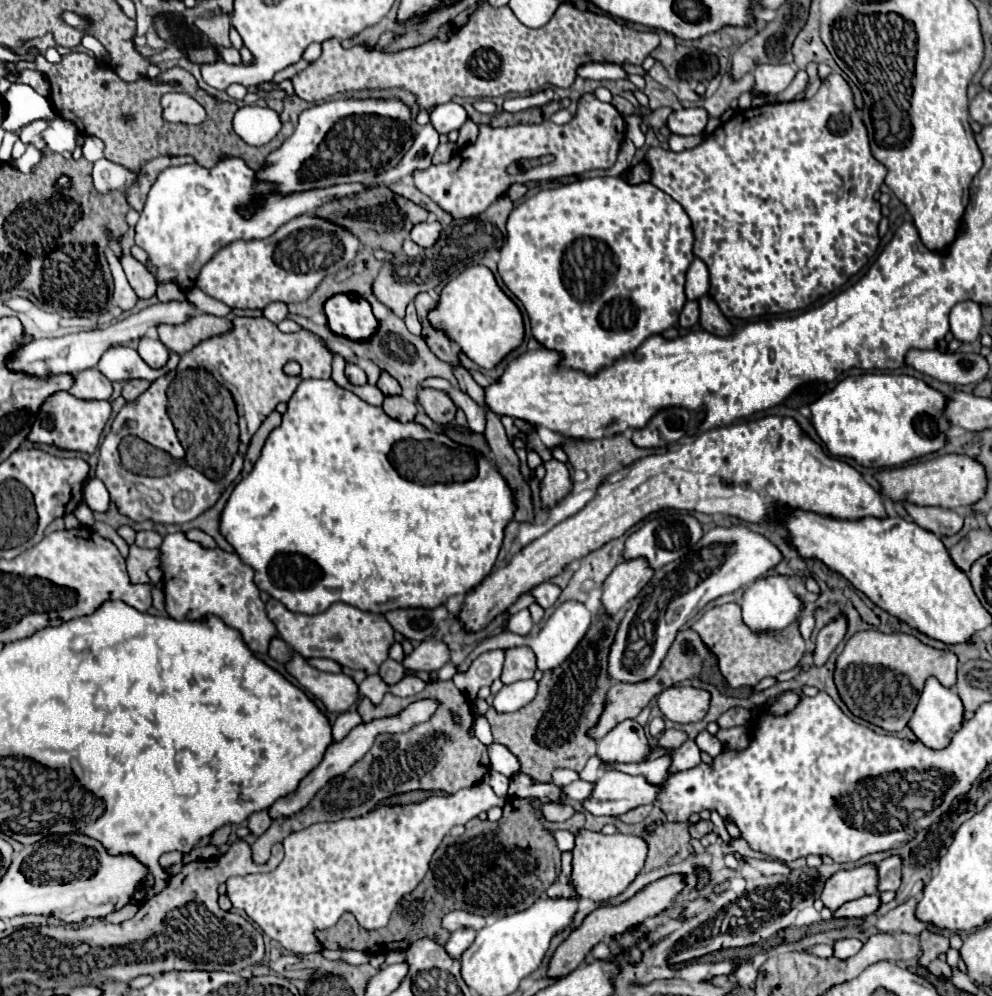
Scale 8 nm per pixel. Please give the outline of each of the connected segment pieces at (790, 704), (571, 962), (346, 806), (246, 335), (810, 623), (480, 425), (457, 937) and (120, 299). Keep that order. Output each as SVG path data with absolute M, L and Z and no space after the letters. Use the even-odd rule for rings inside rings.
M786 692L782 696L778 696L778 700L774 704L768 706L768 712L778 712L778 714L784 714L784 712L790 712L800 700L800 694L798 692Z
M670 874L670 876L664 876L652 884L648 884L646 888L642 888L640 892L636 892L630 900L618 904L618 906L600 906L596 908L594 912L590 912L582 926L576 928L560 946L558 950L554 952L552 960L550 960L550 970L548 970L548 976L550 978L564 978L568 976L572 970L576 970L584 958L590 954L590 950L602 942L604 938L614 938L614 936L624 936L628 930L632 928L638 928L638 926L644 926L644 922L648 918L654 918L658 916L660 912L668 910L672 904L674 904L674 898L678 896L678 892L684 888L684 876L682 874Z
M428 682L428 686L412 698L436 698L438 708L432 718L424 724L416 724L404 734L380 734L374 740L374 746L368 754L356 762L346 776L332 778L318 794L310 800L306 808L288 818L276 818L272 826L258 836L252 844L252 854L256 862L266 862L270 848L276 842L282 842L290 832L306 828L316 822L338 822L342 818L366 816L380 800L390 798L392 794L402 794L408 790L442 790L454 794L462 788L470 788L488 774L488 754L486 746L470 736L472 726L472 708L470 700L454 686L454 682ZM454 714L462 718L462 724L454 724Z
M234 318L232 330L220 336L212 336L208 340L202 340L198 346L194 346L190 352L182 354L178 363L178 370L186 368L205 369L222 386L234 386L238 388L238 394L242 398L242 410L244 416L256 416L258 420L248 426L248 434L254 434L254 430L260 424L262 416L268 416L280 402L288 402L298 388L298 384L306 378L332 378L332 354L322 344L322 340L308 332L300 330L294 334L284 334L278 330L274 322L268 318ZM296 360L302 366L300 376L286 376L282 372L284 364Z
M806 612L806 614L800 618L800 624L798 628L800 634L802 634L802 638L804 638L804 640L808 640L808 638L810 638L810 634L812 634L814 630L814 614Z
M440 378L426 380L422 386L430 386L430 388L446 392L454 400L454 404L464 410L464 414L468 418L468 428L472 432L476 432L476 434L484 434L484 430L486 430L486 414L484 414L484 410L468 394L464 394L458 388L454 388L448 380L440 380Z
M472 928L456 930L456 932L452 932L452 934L450 934L448 942L444 944L444 950L446 950L446 954L448 954L450 958L460 960L462 952L464 952L464 950L468 950L468 946L472 944L472 940L474 940L474 938L476 938L476 932L474 932Z
M108 248L103 250L103 254L110 269L112 269L114 280L114 290L111 298L112 302L122 310L132 309L136 305L138 298L126 279L120 260Z

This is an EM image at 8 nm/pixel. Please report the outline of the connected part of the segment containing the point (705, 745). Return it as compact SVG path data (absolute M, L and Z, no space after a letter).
M706 730L696 736L696 744L698 744L698 748L700 748L702 752L706 752L706 754L710 754L710 756L718 756L718 754L722 752L720 740L718 740L716 736L708 734Z

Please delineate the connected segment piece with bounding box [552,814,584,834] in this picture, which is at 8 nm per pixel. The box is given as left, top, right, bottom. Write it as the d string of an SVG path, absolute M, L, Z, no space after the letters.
M574 814L570 820L560 822L560 824L552 822L552 828L564 828L564 830L570 830L576 834L580 828L584 828L584 814Z

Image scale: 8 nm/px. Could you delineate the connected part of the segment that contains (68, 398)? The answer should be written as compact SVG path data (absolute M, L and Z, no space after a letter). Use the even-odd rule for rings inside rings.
M58 390L54 392L52 396L48 396L42 404L40 411L46 416L42 420L42 426L44 428L30 428L26 440L34 442L34 444L50 444L50 446L56 446L60 450L72 450L72 452L86 452L86 454L94 454L96 446L98 446L98 440L100 440L100 434L112 414L112 408L110 408L110 402L108 400L82 400L82 398L76 398L64 390ZM52 416L56 416L56 428L54 428L54 422L52 422Z

